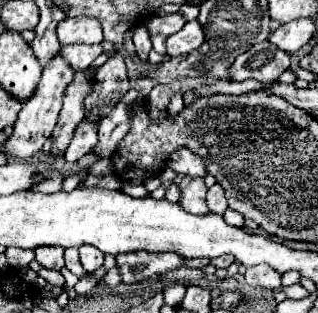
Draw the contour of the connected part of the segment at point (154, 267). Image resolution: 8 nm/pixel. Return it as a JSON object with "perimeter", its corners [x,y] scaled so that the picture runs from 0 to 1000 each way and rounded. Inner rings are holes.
{"perimeter":[[[421,802],[421,808],[371,808],[365,815],[365,853],[371,853],[390,904],[459,898],[484,879],[560,859],[572,847],[635,859],[654,840],[660,840],[654,827],[572,827],[566,815],[547,815],[547,808]]]}

